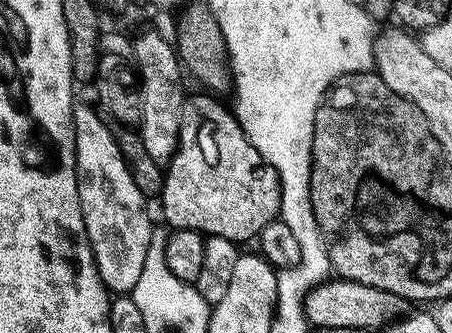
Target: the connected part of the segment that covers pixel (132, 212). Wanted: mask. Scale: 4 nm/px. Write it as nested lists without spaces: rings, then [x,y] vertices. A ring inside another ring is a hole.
[[[81,103],[74,104],[73,107],[79,203],[83,207],[83,223],[87,227],[87,239],[91,243],[101,282],[110,294],[129,295],[132,294],[135,283],[139,283],[143,259],[147,259],[147,247],[151,243],[155,225],[154,222],[149,222],[149,213],[145,210],[147,198],[141,194],[139,187],[135,187],[135,179],[131,179],[131,171],[127,171],[127,163],[123,163],[123,155],[119,155],[119,147],[115,139],[111,139],[111,131],[107,131],[105,117],[94,109]]]

